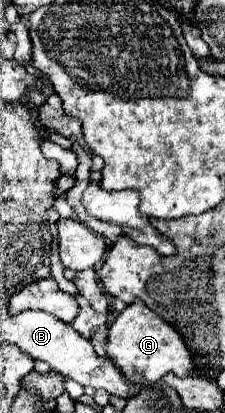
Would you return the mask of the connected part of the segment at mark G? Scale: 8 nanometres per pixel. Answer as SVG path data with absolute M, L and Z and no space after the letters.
M139 298L131 302L111 324L105 350L109 358L113 358L115 364L123 370L123 374L135 384L157 386L169 372L173 372L175 376L197 376L197 368L193 366L193 354L185 346L181 334L151 308L147 308Z

